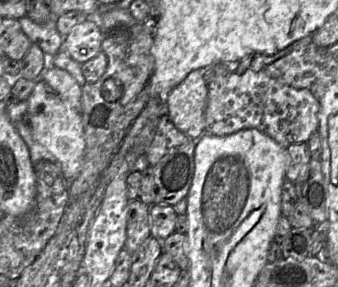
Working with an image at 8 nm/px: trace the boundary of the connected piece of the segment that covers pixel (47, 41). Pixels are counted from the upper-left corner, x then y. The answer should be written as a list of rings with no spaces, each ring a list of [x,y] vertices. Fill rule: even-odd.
[[[28,16],[19,20],[21,30],[33,44],[36,44],[45,55],[55,56],[63,44],[64,37],[60,35],[56,26],[56,19],[51,17],[43,24],[33,22]]]

